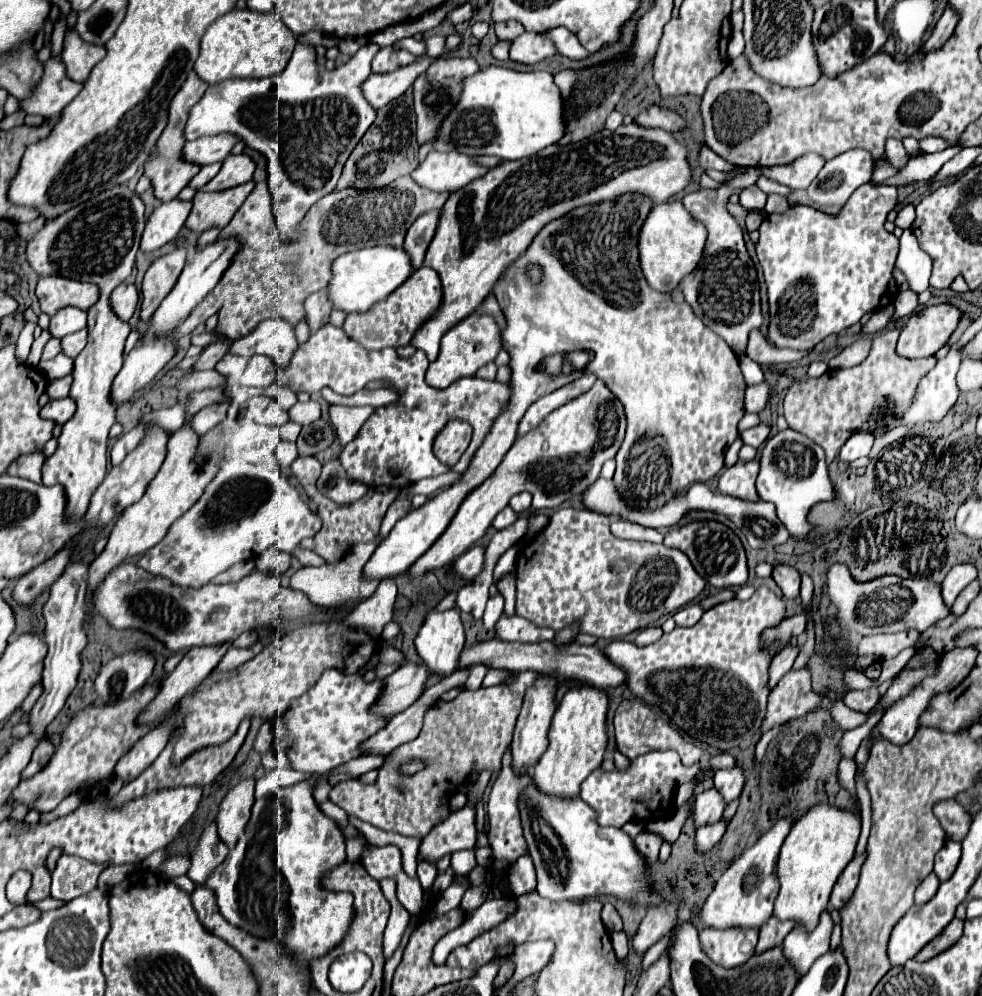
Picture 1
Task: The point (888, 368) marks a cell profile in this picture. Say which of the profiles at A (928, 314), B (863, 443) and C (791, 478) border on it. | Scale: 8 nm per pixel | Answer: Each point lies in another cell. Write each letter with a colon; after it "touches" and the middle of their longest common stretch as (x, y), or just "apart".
A: touches (907, 358)
B: touches (851, 435)
C: touches (812, 441)

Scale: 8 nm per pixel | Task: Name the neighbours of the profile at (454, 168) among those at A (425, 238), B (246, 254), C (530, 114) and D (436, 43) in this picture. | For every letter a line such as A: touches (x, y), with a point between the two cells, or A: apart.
A: apart
B: touches (427, 187)
C: touches (454, 150)
D: apart

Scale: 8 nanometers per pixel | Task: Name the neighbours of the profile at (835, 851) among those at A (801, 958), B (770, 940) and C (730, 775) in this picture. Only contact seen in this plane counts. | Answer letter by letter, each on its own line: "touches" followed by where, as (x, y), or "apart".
A: touches (817, 922)
B: touches (784, 920)
C: apart

